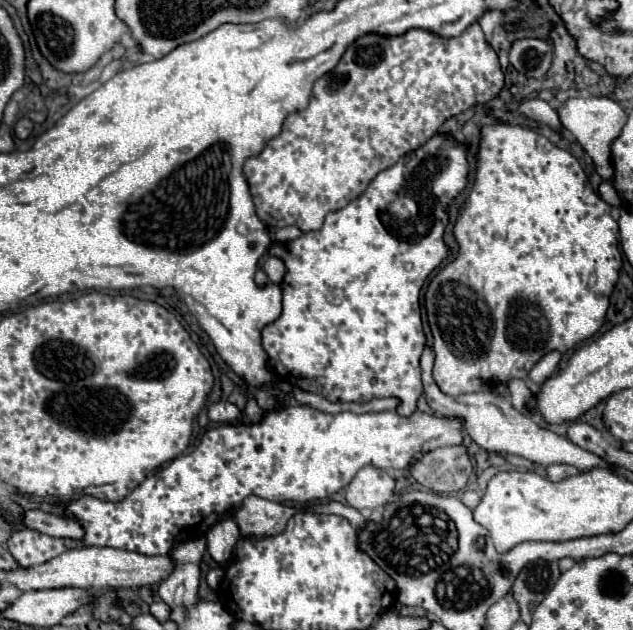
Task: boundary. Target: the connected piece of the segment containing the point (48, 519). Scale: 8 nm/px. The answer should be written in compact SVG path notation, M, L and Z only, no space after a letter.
M25 511L23 525L27 529L35 529L39 533L51 537L69 537L69 539L83 539L83 529L77 519L65 519L59 515L43 513L43 511Z

